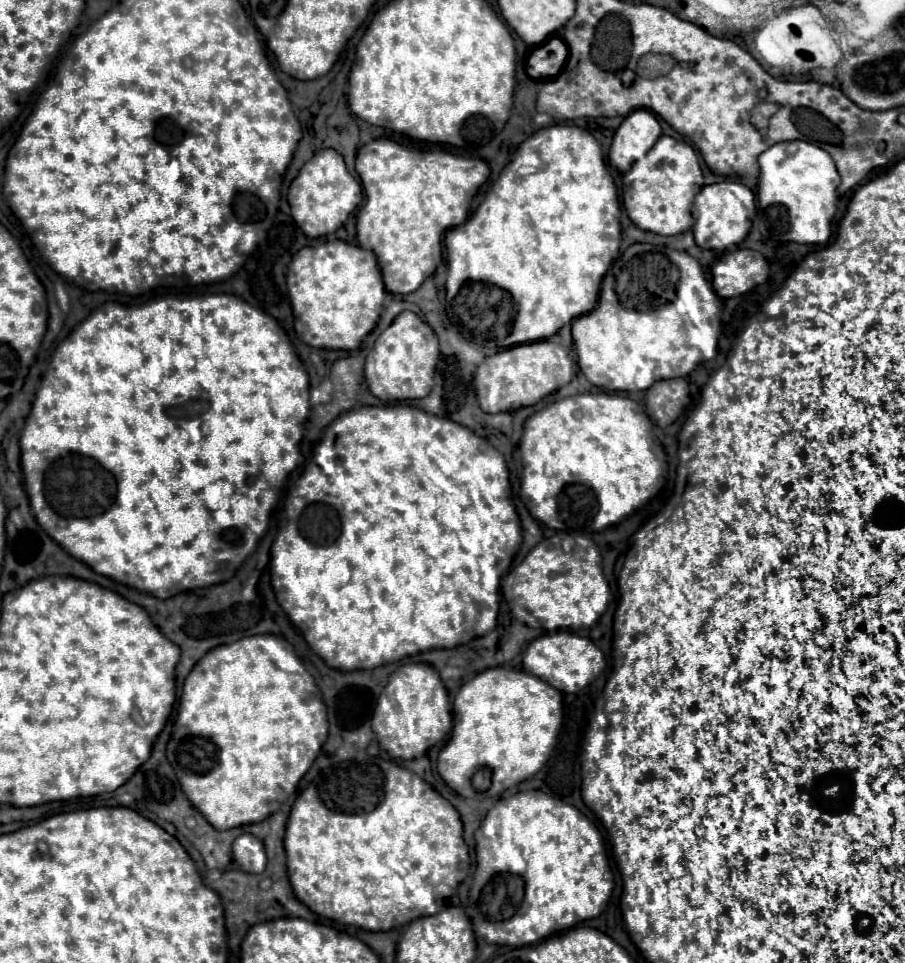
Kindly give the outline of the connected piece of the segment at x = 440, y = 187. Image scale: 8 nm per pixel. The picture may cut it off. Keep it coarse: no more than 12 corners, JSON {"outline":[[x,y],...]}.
{"outline":[[391,140],[357,152],[357,240],[391,294],[441,262],[481,158]]}

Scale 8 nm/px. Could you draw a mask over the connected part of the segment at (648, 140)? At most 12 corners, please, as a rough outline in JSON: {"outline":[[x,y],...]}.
{"outline":[[633,110],[609,148],[627,172],[661,136],[649,110]]}

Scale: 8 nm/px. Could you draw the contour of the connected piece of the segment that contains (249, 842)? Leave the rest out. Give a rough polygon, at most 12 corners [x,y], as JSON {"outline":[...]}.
{"outline":[[253,834],[233,842],[233,860],[249,874],[267,864],[263,842]]}

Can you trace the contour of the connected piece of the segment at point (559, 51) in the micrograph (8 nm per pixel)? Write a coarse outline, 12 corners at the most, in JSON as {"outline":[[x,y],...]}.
{"outline":[[553,36],[527,60],[535,80],[553,78],[567,62],[567,44]]}

